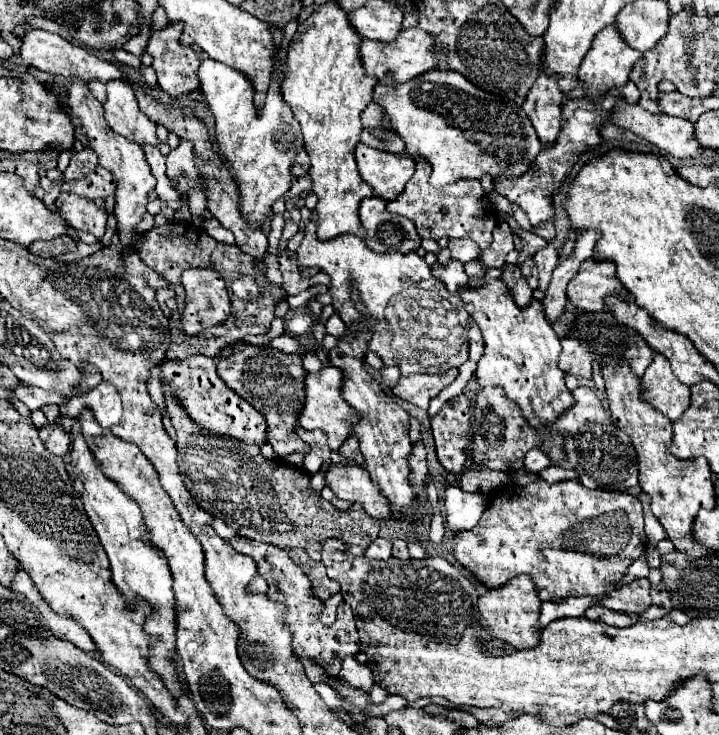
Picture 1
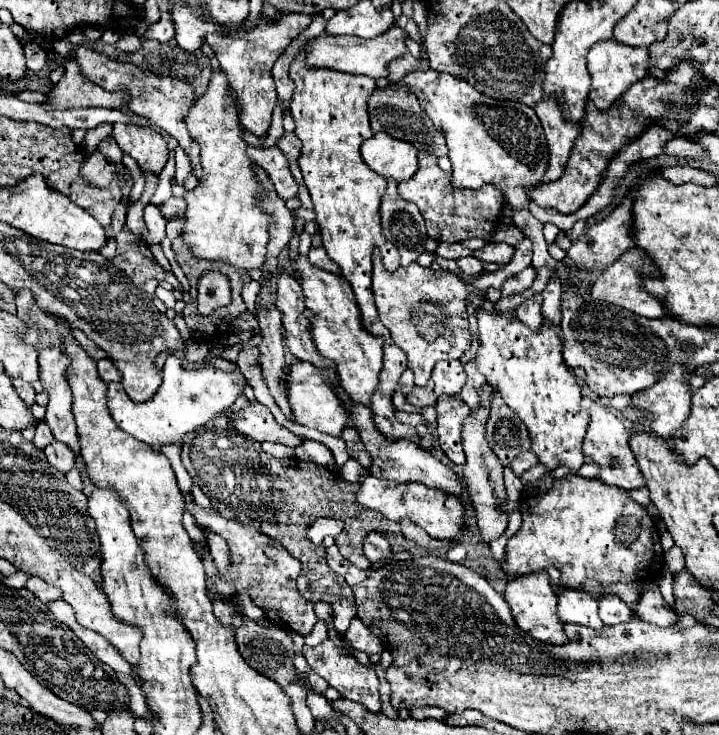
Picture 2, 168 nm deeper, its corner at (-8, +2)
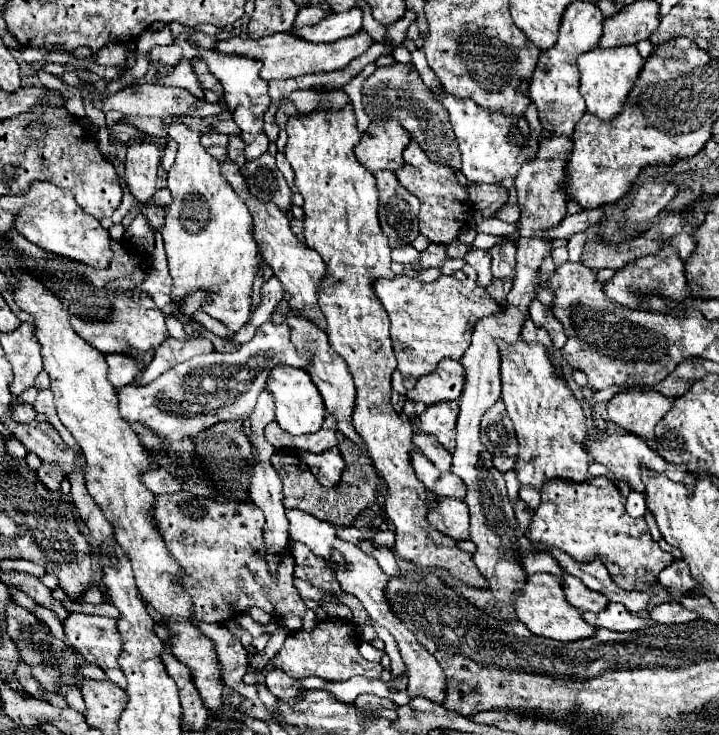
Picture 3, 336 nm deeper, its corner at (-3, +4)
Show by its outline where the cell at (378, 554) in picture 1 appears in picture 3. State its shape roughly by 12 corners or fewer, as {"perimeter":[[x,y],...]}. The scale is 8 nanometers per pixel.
{"perimeter":[[355,526],[337,528],[341,540],[359,544],[363,534]]}

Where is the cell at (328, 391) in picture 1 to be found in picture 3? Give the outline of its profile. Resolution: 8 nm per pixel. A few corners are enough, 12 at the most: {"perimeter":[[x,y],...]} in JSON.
{"perimeter":[[279,364],[267,390],[275,422],[289,434],[313,434],[325,404],[309,374]]}

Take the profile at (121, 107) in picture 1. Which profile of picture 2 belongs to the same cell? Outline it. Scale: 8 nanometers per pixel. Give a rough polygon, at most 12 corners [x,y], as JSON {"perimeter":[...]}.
{"perimeter":[[132,122],[114,126],[114,140],[144,172],[168,162],[162,134]]}

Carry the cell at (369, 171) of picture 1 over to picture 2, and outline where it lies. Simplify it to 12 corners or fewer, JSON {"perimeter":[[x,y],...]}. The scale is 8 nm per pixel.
{"perimeter":[[386,132],[360,152],[376,174],[406,182],[418,170],[418,150]]}

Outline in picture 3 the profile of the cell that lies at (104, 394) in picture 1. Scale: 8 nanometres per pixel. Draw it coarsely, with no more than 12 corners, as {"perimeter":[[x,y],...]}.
{"perimeter":[[269,320],[199,354],[117,390],[129,424],[169,442],[251,416],[271,368],[311,352]]}

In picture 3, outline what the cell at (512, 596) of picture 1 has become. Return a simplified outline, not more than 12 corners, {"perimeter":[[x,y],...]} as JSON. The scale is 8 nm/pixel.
{"perimeter":[[553,574],[529,576],[515,594],[517,618],[559,642],[595,626],[565,600]]}

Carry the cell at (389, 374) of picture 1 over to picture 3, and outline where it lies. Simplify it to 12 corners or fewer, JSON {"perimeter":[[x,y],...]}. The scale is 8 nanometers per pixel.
{"perimeter":[[393,372],[393,390],[407,394],[417,380]]}

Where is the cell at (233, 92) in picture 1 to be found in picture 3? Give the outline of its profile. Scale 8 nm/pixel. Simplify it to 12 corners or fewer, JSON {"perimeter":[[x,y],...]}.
{"perimeter":[[127,116],[175,138],[161,238],[167,316],[191,292],[237,332],[259,270],[251,214],[199,132]]}

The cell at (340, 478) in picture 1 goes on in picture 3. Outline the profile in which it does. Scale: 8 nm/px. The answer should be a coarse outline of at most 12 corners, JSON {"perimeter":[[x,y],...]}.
{"perimeter":[[439,498],[429,522],[455,540],[469,540],[469,508]]}

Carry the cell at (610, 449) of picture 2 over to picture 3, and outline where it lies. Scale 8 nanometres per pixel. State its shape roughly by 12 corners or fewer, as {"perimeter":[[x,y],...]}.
{"perimeter":[[605,434],[589,444],[595,462],[615,480],[645,492],[641,468],[687,488],[687,466],[667,464],[639,436]]}

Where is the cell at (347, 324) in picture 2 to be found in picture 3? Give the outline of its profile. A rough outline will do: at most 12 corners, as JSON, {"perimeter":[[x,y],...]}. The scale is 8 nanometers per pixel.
{"perimeter":[[221,160],[223,178],[253,216],[259,254],[291,296],[315,306],[327,270],[303,246],[273,202],[247,190],[239,166]]}

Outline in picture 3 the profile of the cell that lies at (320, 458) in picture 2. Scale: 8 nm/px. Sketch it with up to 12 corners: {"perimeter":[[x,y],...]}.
{"perimeter":[[339,448],[323,454],[299,450],[299,456],[329,488],[347,468]]}

